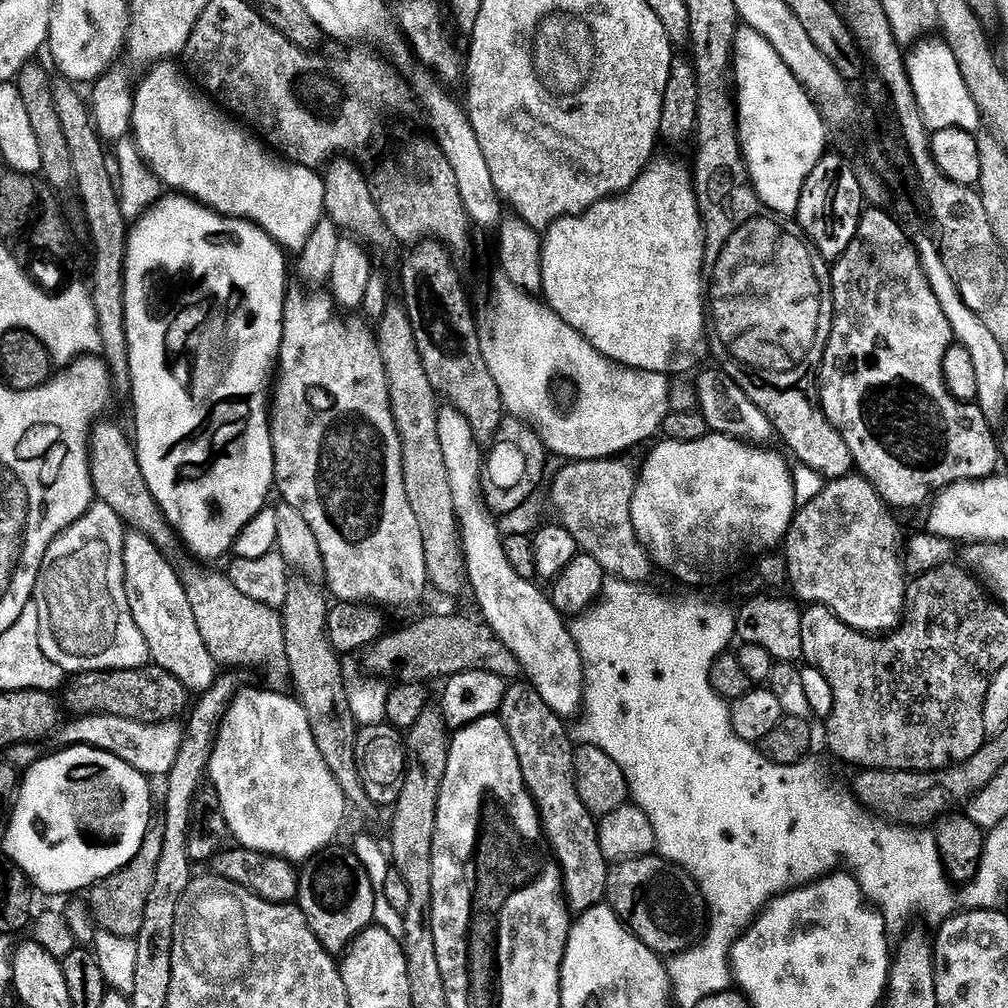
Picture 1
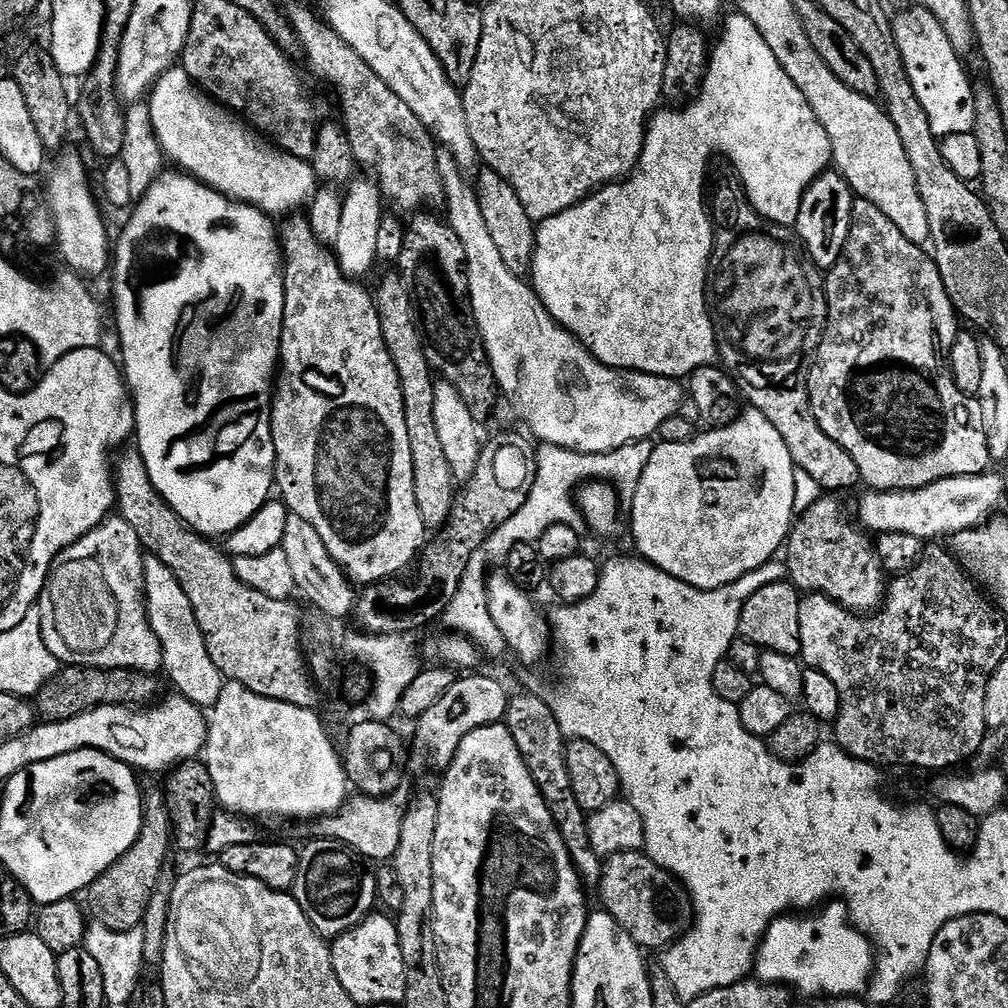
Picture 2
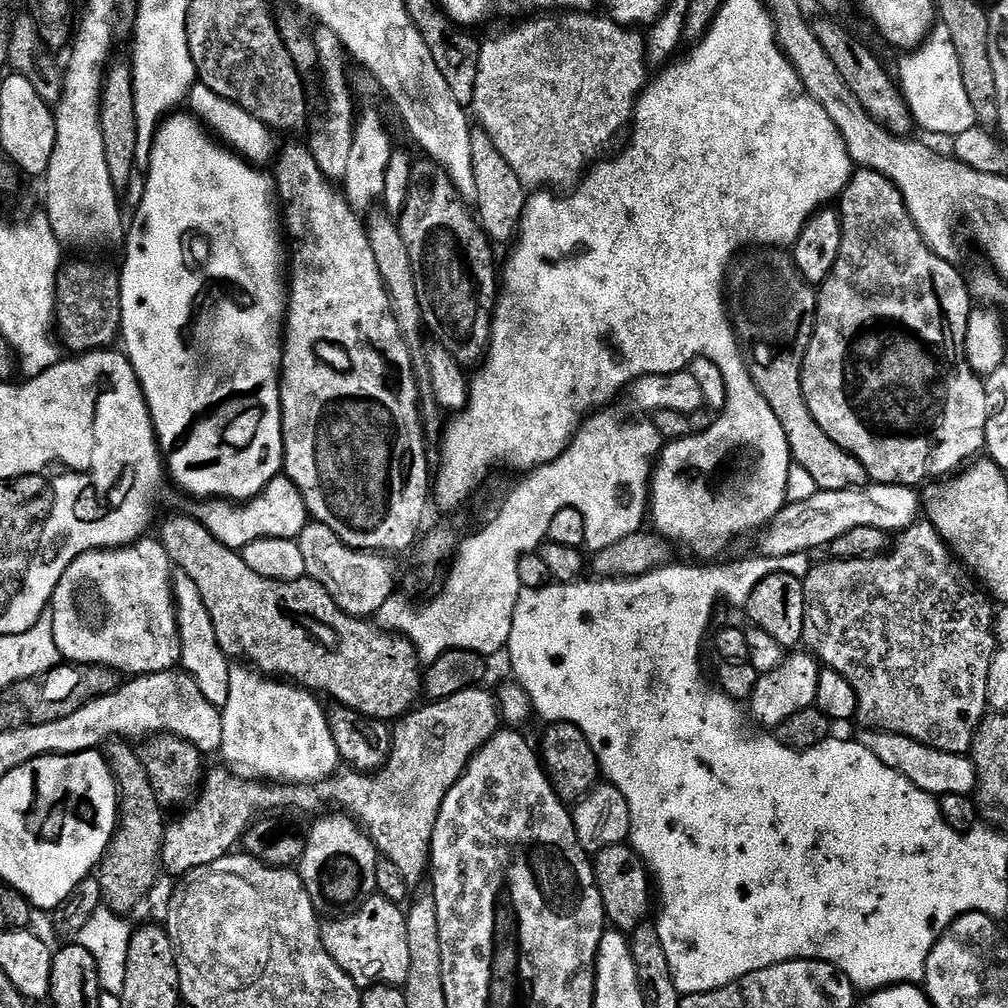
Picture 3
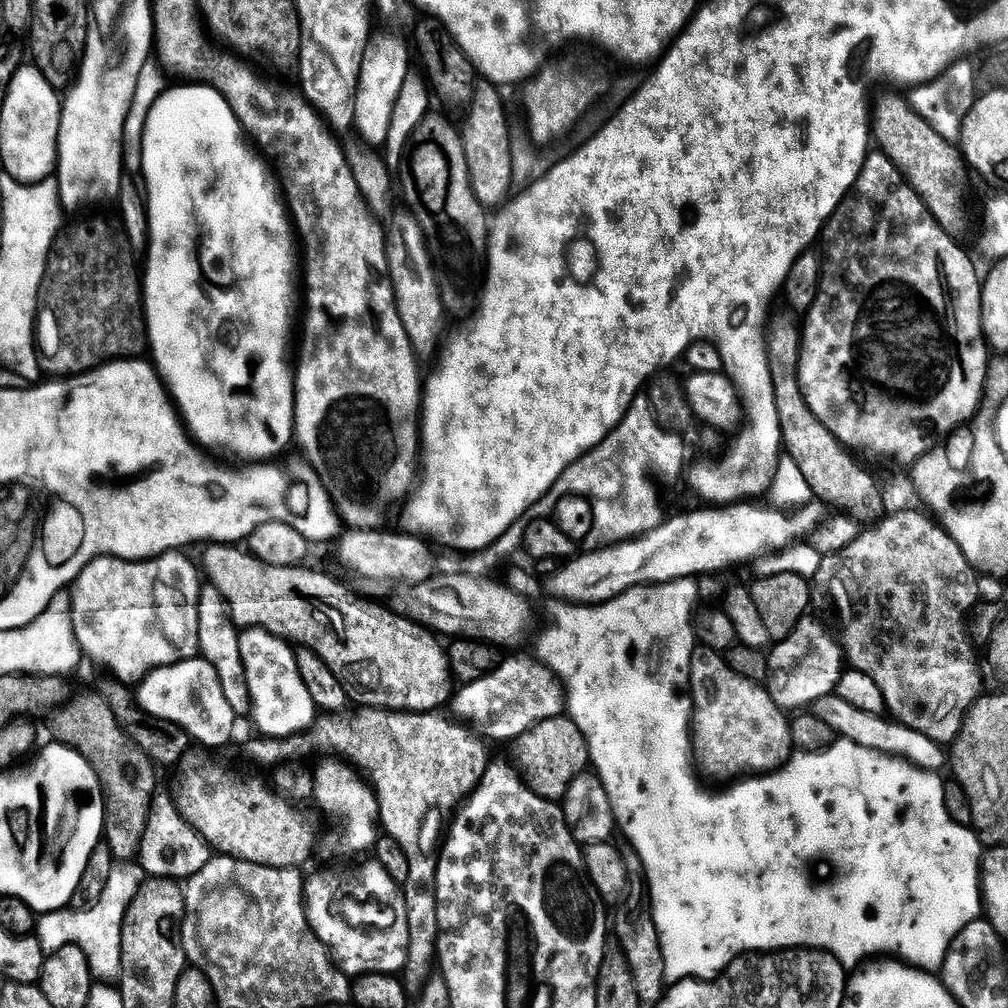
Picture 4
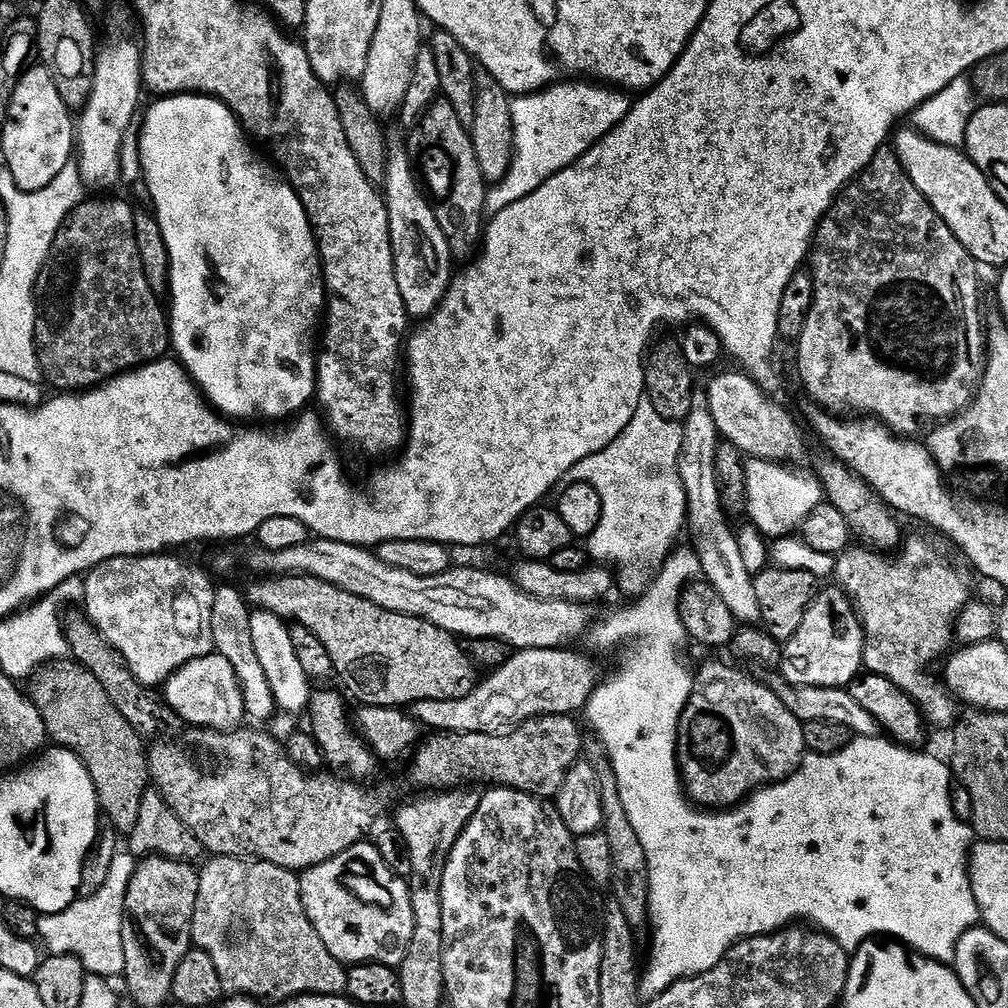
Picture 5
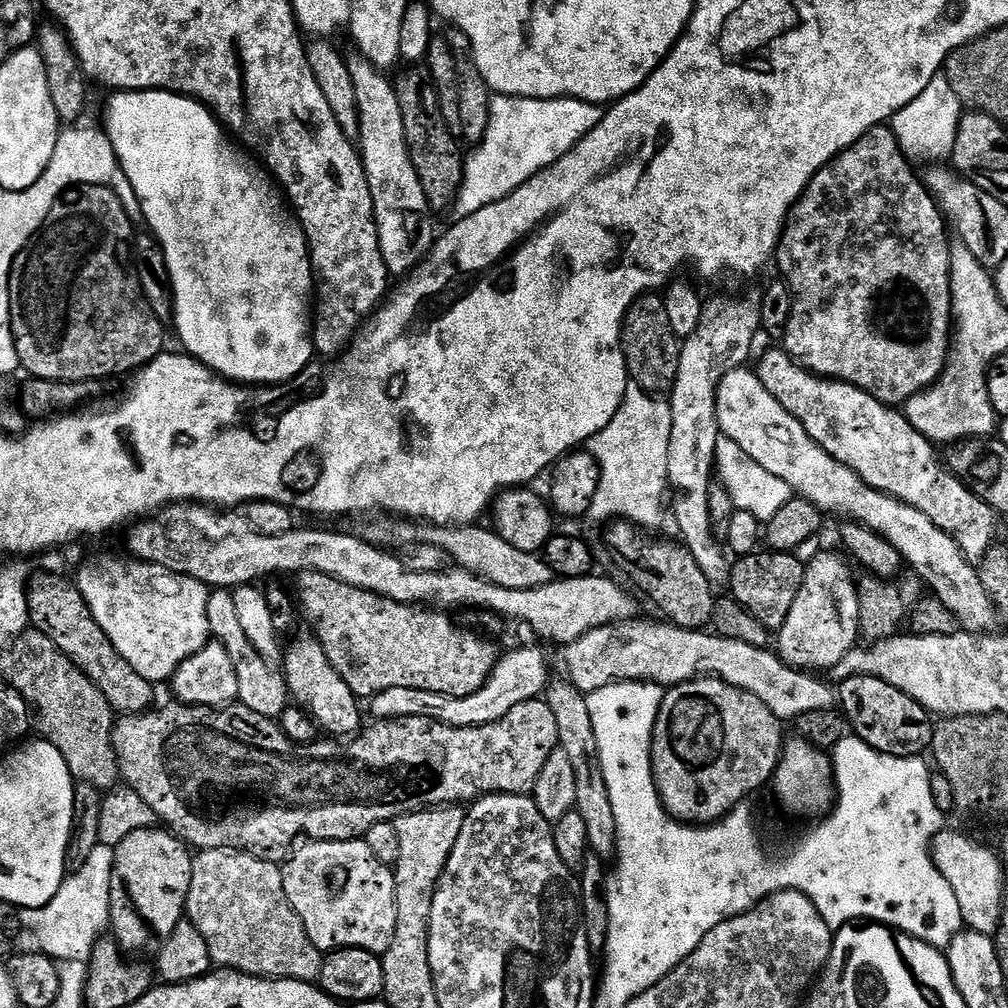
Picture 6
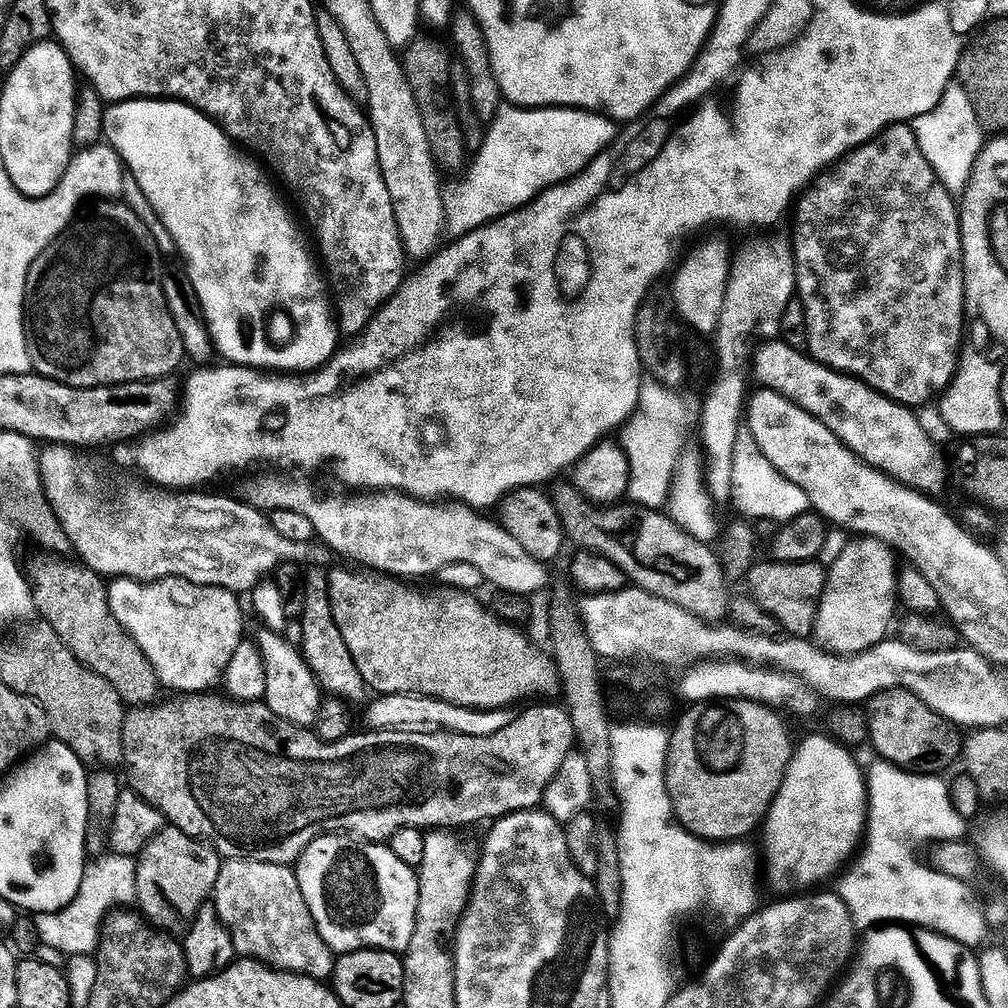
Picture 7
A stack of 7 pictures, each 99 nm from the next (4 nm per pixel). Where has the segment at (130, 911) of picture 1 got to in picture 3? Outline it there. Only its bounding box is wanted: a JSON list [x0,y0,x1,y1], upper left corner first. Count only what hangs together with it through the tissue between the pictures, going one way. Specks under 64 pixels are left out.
[98,738,166,914]

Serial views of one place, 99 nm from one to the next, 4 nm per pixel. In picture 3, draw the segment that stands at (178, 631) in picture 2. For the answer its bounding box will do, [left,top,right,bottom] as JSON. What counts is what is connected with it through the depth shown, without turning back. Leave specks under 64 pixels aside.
[174,574,234,705]

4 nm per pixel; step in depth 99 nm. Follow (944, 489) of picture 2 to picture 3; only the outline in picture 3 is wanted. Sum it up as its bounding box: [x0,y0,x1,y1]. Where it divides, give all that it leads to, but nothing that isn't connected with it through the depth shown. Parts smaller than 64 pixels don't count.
[759,483,920,556]

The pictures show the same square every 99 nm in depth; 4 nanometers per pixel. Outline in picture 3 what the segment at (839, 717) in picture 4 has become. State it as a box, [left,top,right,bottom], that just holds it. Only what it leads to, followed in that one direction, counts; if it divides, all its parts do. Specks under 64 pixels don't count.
[862,730,978,798]

